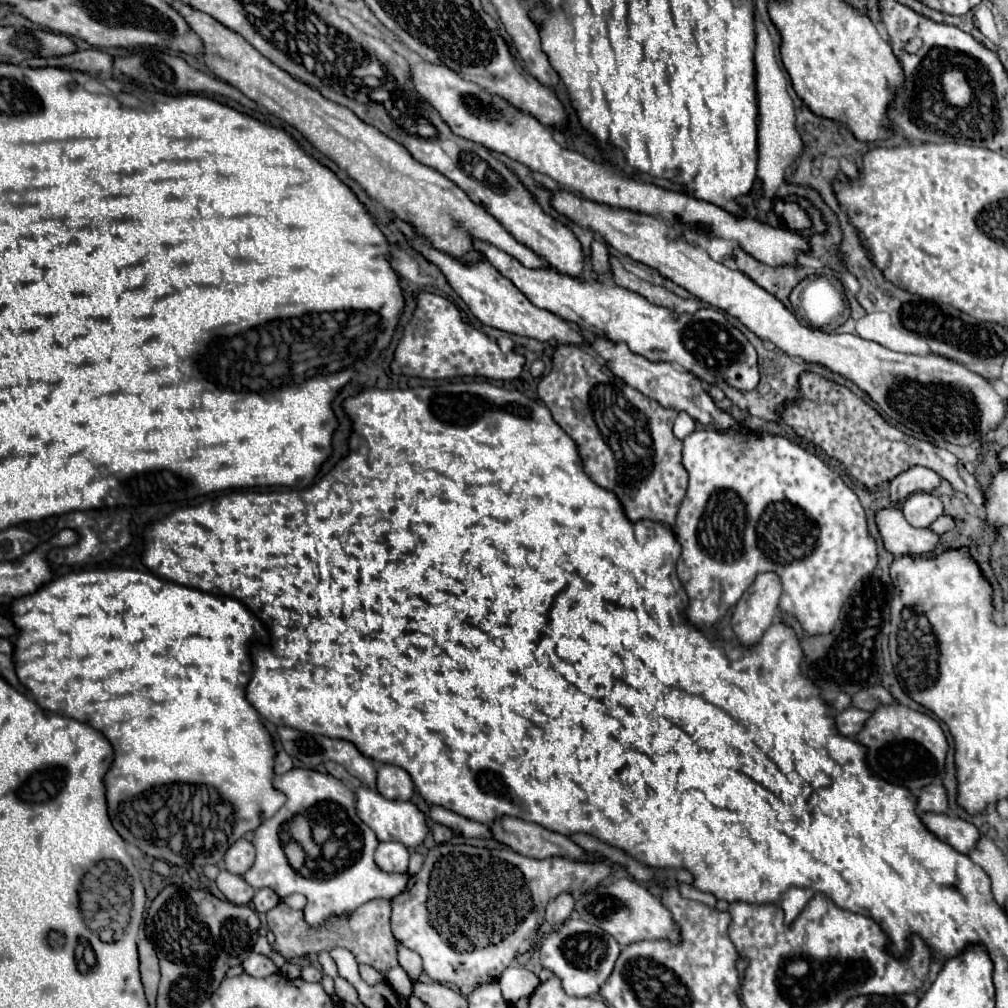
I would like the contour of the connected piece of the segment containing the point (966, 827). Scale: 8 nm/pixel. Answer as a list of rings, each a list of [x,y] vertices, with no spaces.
[[[924,814],[922,822],[942,842],[950,844],[962,854],[970,854],[980,842],[980,830],[962,818],[950,818],[946,814]]]

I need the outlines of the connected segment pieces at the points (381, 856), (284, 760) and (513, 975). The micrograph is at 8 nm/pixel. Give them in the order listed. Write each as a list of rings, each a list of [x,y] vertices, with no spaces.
[[[380,842],[376,848],[376,864],[386,872],[406,872],[408,848],[400,842]]]
[[[278,746],[278,754],[276,754],[276,774],[284,774],[288,770],[294,768],[294,762],[290,758],[290,754],[286,754],[280,746]]]
[[[510,966],[510,968],[506,968],[502,972],[498,984],[500,984],[504,1000],[510,1006],[516,1006],[516,1002],[520,998],[528,998],[536,990],[536,986],[540,984],[540,978],[532,970],[528,970],[528,968]]]

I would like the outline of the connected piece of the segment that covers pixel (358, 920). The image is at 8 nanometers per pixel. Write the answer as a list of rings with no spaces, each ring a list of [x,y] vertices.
[[[378,898],[362,904],[354,910],[350,918],[332,918],[322,928],[312,928],[304,922],[300,916],[300,910],[292,910],[288,904],[280,902],[274,906],[268,914],[268,928],[276,936],[272,948],[280,952],[286,960],[296,956],[312,956],[320,950],[334,950],[334,948],[346,948],[354,954],[358,964],[370,964],[378,972],[388,972],[390,968],[398,966],[398,942],[390,932],[390,900]]]

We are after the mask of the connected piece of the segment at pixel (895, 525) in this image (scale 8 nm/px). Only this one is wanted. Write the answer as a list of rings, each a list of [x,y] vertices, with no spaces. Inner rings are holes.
[[[896,506],[880,508],[876,512],[876,526],[882,536],[884,548],[894,556],[924,554],[930,552],[938,542],[938,534],[930,532],[928,528],[910,526],[902,510],[898,510]]]

